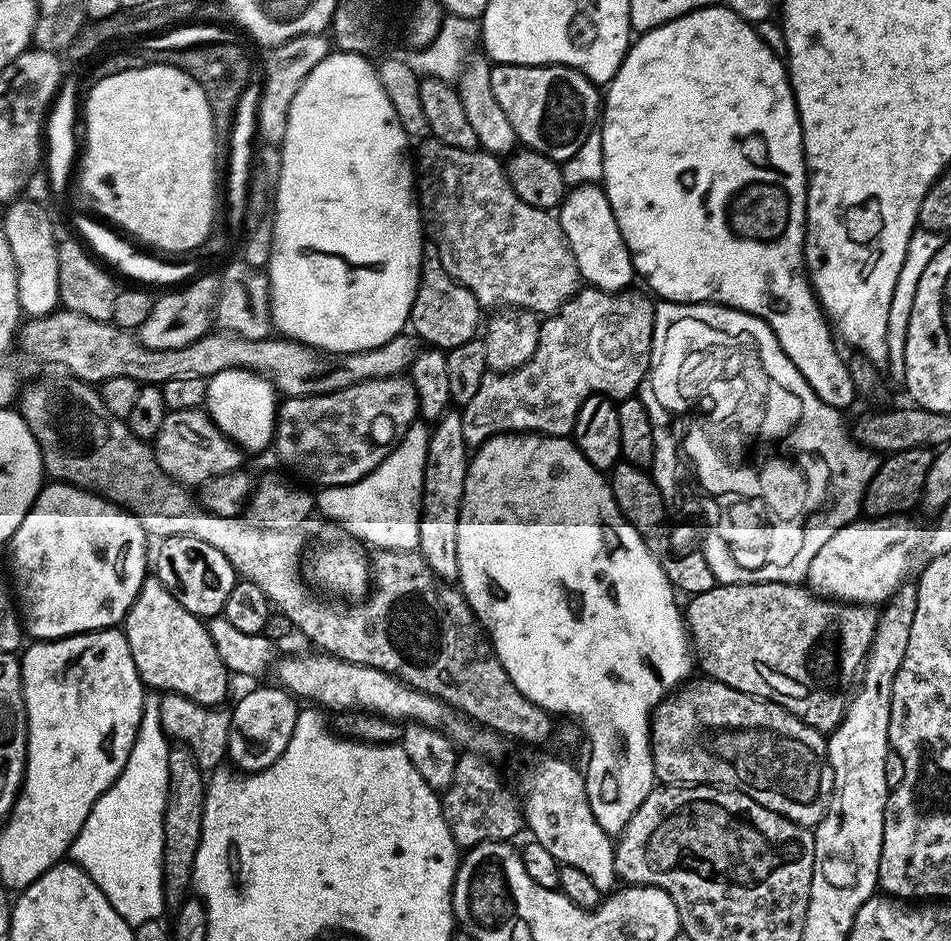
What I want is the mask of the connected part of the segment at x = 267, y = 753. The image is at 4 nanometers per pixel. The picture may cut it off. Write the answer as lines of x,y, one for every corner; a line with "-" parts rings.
256,688
237,702
236,709
231,709
230,715
232,733
228,743
228,760
251,774
278,762
294,734
300,708
295,698
284,688

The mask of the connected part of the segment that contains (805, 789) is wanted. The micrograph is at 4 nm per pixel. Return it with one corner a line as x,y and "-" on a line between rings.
711,678
703,679
704,680
693,679
691,682
677,687
675,691
665,696
664,699
656,705
650,717
652,764
656,768
657,781
663,782
668,786
675,784
680,786
731,786
736,790
747,790
764,809
768,812
776,812
785,821
793,820
796,824
819,825
828,814
832,802
832,793
834,791
834,770
830,766
828,742
825,733
819,732
817,728
811,728
805,720
800,720
793,712
787,712
780,704
772,704
770,701
762,700
758,696
751,696
745,692
739,692

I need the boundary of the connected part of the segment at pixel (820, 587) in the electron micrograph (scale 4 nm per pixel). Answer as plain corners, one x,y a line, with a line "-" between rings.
860,518
842,526
829,536
829,540
818,550
810,562
806,584
817,596
825,600
838,600
841,604
867,604
880,606
891,601
894,593
905,583
912,555
916,552
916,539
920,532
912,524
896,524
892,518

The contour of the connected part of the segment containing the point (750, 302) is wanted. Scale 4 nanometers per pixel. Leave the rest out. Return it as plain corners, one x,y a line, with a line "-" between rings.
713,6
710,8
700,8
697,12
688,12
684,16
679,16
676,20
666,22
662,26
658,26
654,30
637,35
631,41
630,47
624,54
624,61
619,70
614,74
614,78
606,85
606,91
602,96
602,119
598,124
600,141
602,142
602,158
604,159
604,174
602,177
602,187
604,193
608,195
610,206
614,210
614,218
618,222
618,230
622,230
622,238
628,247
628,253
632,256
632,266
637,277
640,276
653,288
651,291
655,293
659,299
664,302
687,302
690,304
698,304
707,302
709,304
722,304
725,308
739,308
741,312
748,312
751,316
757,316
758,319
764,320
770,326
770,330
778,338
778,342
782,346
782,350
790,358
790,362
794,362
794,366
802,374
802,378
806,378
806,382
818,394
818,398
822,398
824,404
828,404
831,408
837,410
845,410
851,406
855,400
858,400
854,382
851,381
850,370
847,369
848,361
845,353
840,353
836,349
838,345
837,337
834,335
834,329
824,311
820,306
820,301
817,300
815,291
812,286
811,279
806,271
804,262
804,225
806,223
806,198
808,197
808,169
804,167
804,132
800,129
800,115
796,112
796,97
792,94
792,84
788,80
788,70
783,59
780,60
772,53
772,48
755,32
757,29
751,23
748,23
733,12
727,6

